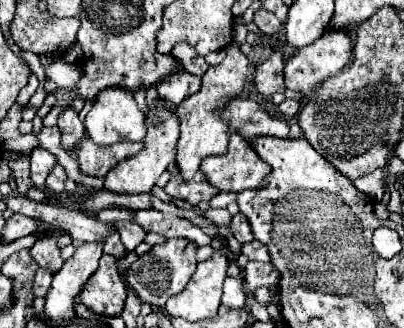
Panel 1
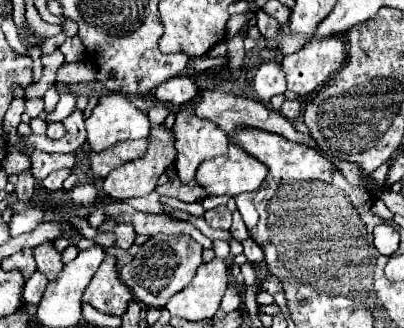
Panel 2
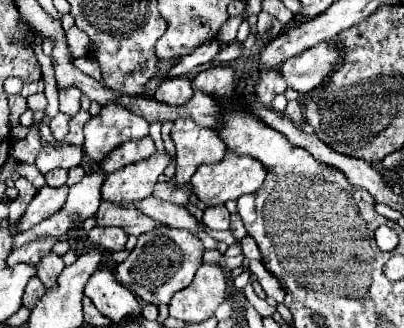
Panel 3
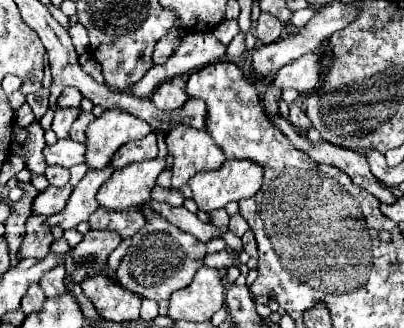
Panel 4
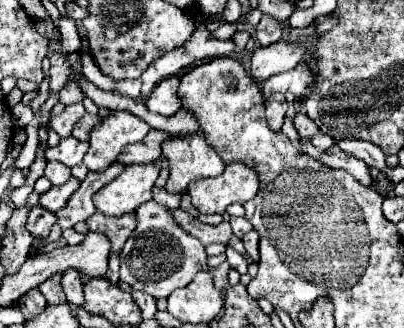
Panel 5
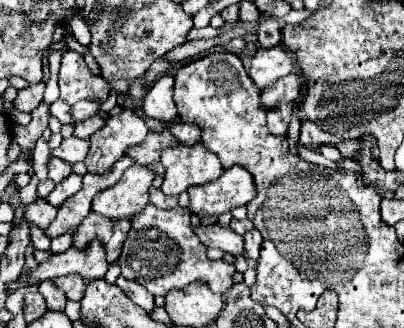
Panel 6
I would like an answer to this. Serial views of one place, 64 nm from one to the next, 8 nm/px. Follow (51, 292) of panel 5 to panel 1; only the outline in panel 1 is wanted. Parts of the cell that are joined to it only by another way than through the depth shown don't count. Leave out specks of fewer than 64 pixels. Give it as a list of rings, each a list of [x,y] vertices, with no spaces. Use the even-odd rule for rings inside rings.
[[[42,236],[40,240],[36,240],[36,244],[30,248],[30,256],[44,268],[58,272],[64,264],[62,256],[60,256],[60,248],[58,248],[58,240],[56,236]]]

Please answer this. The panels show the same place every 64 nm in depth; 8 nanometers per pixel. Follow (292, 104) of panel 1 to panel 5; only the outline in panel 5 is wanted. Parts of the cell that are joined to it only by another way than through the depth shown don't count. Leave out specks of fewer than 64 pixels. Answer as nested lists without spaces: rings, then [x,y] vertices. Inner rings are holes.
[[[296,114],[294,116],[294,126],[296,126],[298,134],[302,136],[302,140],[310,140],[318,132],[316,130],[316,124],[306,114]]]

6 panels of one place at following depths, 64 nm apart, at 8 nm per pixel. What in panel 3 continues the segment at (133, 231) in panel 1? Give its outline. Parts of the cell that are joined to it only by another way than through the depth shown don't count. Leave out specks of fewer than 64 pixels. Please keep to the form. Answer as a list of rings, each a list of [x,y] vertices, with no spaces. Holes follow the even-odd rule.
[[[96,226],[88,232],[88,238],[86,238],[86,246],[100,246],[108,252],[124,250],[126,242],[128,242],[128,234],[116,226],[110,226],[110,228]]]

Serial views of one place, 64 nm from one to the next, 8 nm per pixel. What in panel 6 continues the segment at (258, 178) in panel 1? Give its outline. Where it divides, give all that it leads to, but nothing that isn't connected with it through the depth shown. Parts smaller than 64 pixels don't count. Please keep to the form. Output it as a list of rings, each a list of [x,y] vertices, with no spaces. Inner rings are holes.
[[[242,166],[224,170],[218,180],[188,188],[192,212],[200,218],[220,216],[236,206],[246,206],[256,196],[252,174]]]

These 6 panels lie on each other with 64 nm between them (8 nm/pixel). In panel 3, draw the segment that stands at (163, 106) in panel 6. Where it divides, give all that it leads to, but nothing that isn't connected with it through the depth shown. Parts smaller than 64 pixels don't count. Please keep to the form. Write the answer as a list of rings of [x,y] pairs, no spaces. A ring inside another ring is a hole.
[[[166,78],[156,88],[154,98],[158,102],[182,106],[192,98],[192,94],[194,94],[194,90],[192,90],[192,82],[188,78]]]

